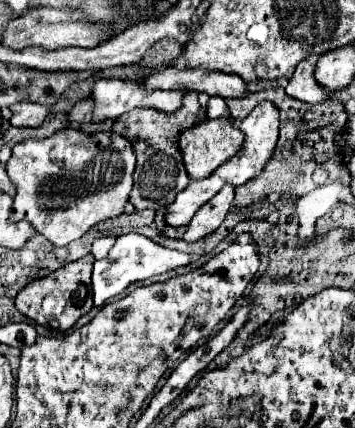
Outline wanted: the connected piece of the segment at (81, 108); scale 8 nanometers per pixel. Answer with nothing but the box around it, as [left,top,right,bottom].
[69,97,95,127]

